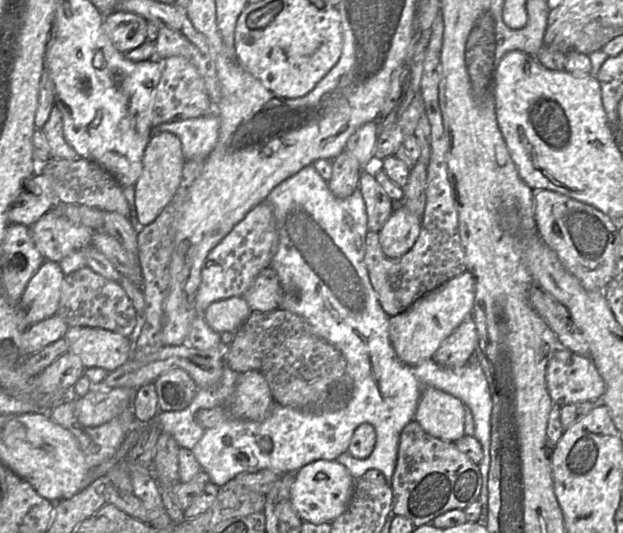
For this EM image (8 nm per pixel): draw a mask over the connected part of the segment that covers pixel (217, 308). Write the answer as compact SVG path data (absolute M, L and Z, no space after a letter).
M231 297L212 303L202 316L213 331L235 333L251 312L243 297Z

